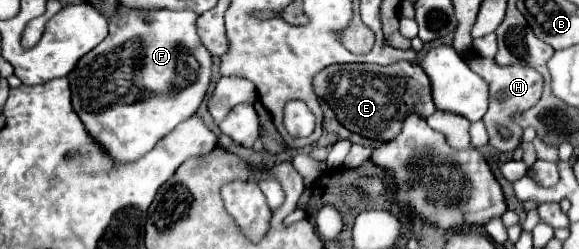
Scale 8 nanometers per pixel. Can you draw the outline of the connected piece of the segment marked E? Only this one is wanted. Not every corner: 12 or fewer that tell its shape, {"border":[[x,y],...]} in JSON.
{"border":[[414,62],[334,64],[314,92],[348,130],[394,140],[436,110]]}

